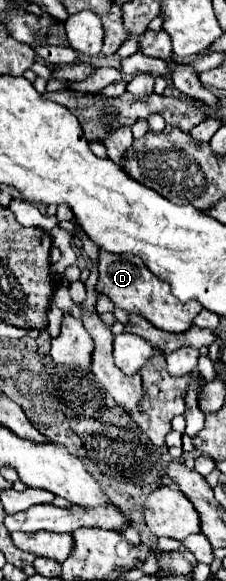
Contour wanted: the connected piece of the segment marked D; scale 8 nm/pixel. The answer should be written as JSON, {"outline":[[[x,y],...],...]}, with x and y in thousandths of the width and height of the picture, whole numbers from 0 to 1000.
{"outline":[[[438,432],[438,491],[429,501],[473,508],[509,528],[535,528],[553,535],[597,535],[624,546],[642,546],[668,559],[686,559],[712,570],[739,573],[810,573],[819,566],[845,563],[854,546],[898,532],[889,522],[872,518],[836,518],[836,522],[801,522],[765,511],[748,487],[712,484],[695,473],[659,470],[659,463],[642,463],[642,453],[624,449],[624,442],[588,442],[588,435],[473,435],[473,432]]]}

